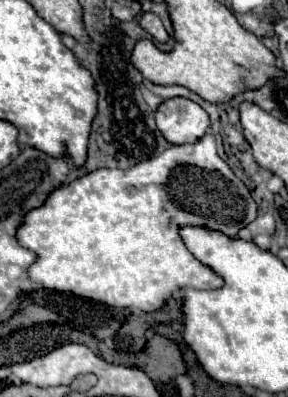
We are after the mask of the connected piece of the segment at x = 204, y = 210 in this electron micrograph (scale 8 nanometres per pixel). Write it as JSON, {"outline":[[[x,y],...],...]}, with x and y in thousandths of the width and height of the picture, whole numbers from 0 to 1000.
{"outline":[[[708,335],[708,345],[694,345],[674,360],[646,360],[646,365],[597,365],[590,375],[576,375],[569,385],[556,385],[549,395],[528,395],[514,406],[493,406],[486,416],[465,416],[458,426],[333,426],[333,436],[299,436],[271,451],[257,451],[236,466],[208,466],[208,476],[188,476],[181,486],[167,486],[153,516],[104,526],[83,542],[83,557],[63,567],[56,577],[56,607],[104,627],[111,637],[125,637],[125,657],[97,673],[97,698],[125,713],[139,713],[160,728],[194,728],[194,733],[229,733],[229,738],[257,738],[271,748],[299,748],[319,758],[347,758],[368,763],[382,773],[410,773],[410,778],[465,778],[465,783],[542,783],[556,778],[604,733],[639,728],[639,723],[667,723],[667,728],[757,728],[771,718],[771,703],[729,678],[708,673],[632,612],[625,592],[618,592],[618,572],[625,567],[715,567],[729,577],[757,577],[771,587],[785,587],[792,597],[819,597],[826,577],[861,567],[868,557],[889,552],[889,511],[868,496],[868,481],[854,476],[854,466],[806,436],[806,426],[757,395],[750,385],[750,360],[736,335]]]}

